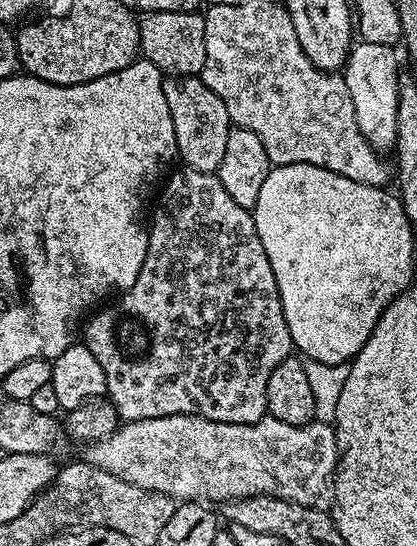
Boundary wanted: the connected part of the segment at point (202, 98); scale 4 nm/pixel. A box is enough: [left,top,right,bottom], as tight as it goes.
[163,76,231,174]

